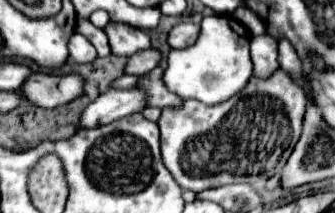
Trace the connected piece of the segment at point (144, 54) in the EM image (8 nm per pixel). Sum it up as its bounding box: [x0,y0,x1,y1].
[125,49,161,75]

